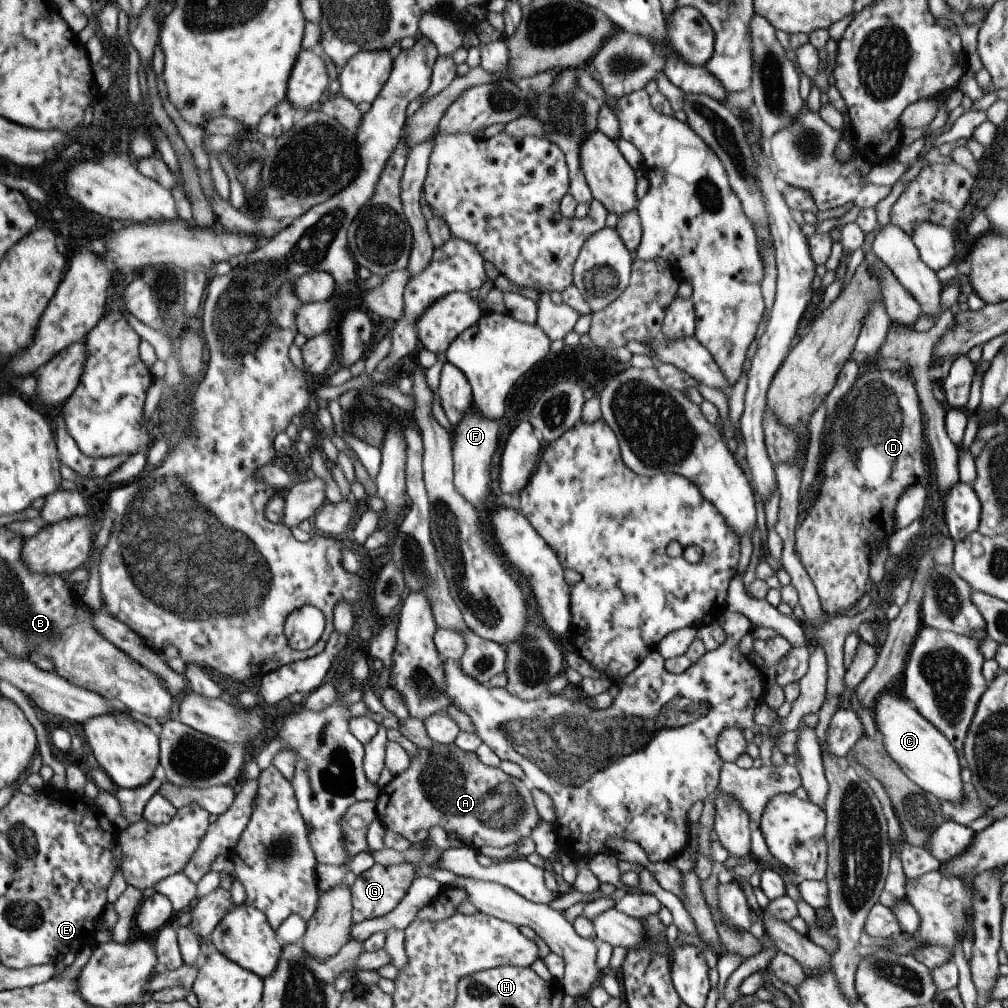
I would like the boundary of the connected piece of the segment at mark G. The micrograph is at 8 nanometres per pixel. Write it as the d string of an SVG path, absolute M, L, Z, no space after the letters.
M395 863L373 865L359 873L350 886L350 911L352 924L357 924L375 917L393 915L397 911L400 900L405 896L410 884L416 879L413 863Z

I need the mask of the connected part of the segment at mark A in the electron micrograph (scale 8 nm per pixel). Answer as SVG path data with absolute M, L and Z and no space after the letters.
M436 743L429 750L418 749L419 756L410 759L409 767L378 789L378 795L373 800L374 809L377 820L385 829L402 836L410 845L420 847L428 843L427 830L437 824L446 833L457 835L465 846L476 852L482 846L495 849L515 846L523 836L531 834L541 819L535 812L530 786L525 781L505 774L499 767L483 765L474 752L463 751L459 747L449 750Z

